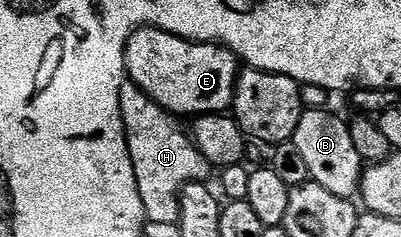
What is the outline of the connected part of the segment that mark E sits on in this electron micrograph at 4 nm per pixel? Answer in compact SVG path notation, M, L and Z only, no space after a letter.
M138 27L129 37L125 49L126 78L136 83L158 107L164 107L176 117L223 113L235 102L235 82L239 79L241 60L221 43L195 43L180 35L170 35L159 27Z

